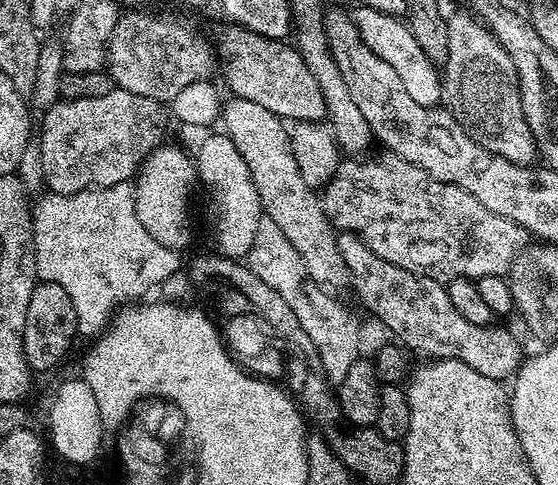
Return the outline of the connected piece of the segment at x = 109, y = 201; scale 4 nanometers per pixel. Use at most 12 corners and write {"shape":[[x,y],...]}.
{"shape":[[135,185],[47,191],[34,270],[79,337],[178,268],[140,226]]}

